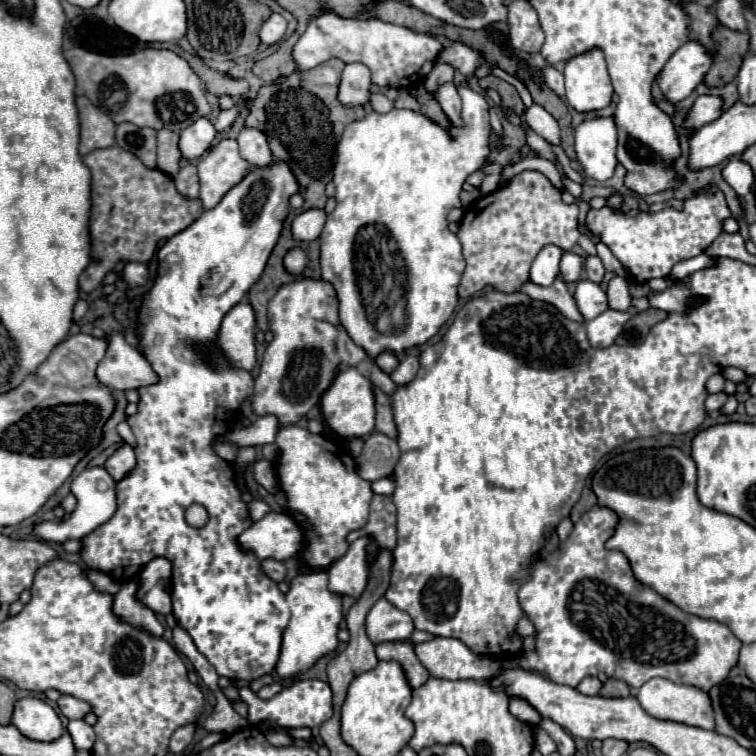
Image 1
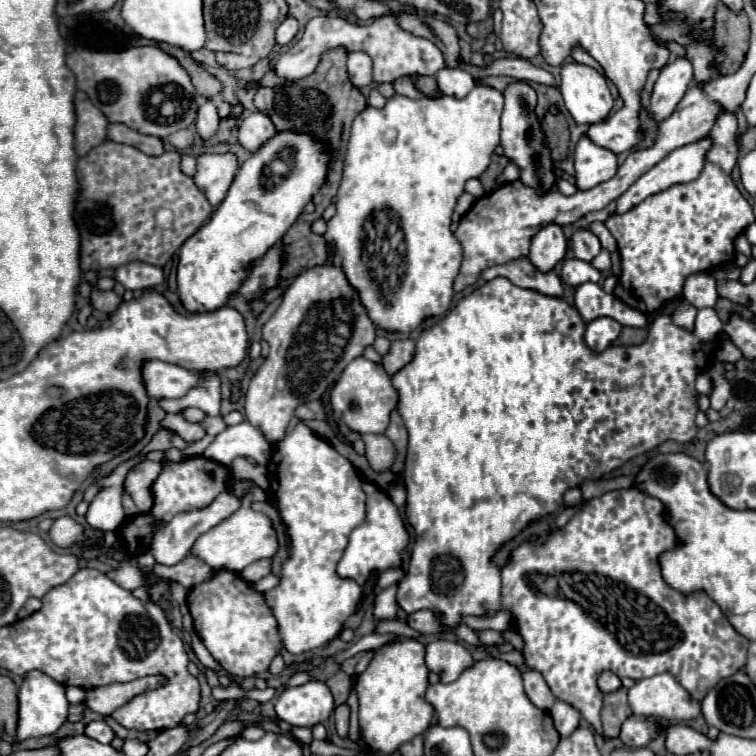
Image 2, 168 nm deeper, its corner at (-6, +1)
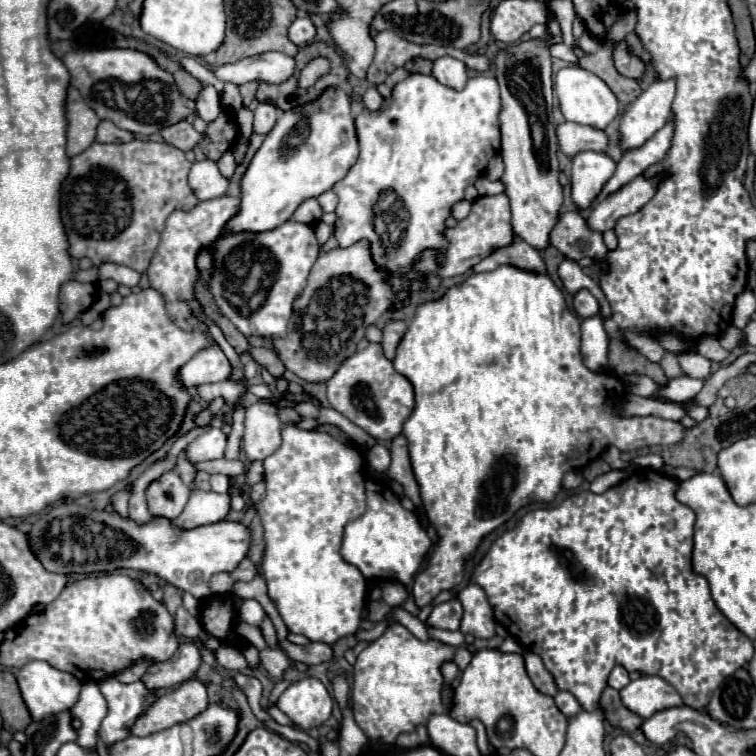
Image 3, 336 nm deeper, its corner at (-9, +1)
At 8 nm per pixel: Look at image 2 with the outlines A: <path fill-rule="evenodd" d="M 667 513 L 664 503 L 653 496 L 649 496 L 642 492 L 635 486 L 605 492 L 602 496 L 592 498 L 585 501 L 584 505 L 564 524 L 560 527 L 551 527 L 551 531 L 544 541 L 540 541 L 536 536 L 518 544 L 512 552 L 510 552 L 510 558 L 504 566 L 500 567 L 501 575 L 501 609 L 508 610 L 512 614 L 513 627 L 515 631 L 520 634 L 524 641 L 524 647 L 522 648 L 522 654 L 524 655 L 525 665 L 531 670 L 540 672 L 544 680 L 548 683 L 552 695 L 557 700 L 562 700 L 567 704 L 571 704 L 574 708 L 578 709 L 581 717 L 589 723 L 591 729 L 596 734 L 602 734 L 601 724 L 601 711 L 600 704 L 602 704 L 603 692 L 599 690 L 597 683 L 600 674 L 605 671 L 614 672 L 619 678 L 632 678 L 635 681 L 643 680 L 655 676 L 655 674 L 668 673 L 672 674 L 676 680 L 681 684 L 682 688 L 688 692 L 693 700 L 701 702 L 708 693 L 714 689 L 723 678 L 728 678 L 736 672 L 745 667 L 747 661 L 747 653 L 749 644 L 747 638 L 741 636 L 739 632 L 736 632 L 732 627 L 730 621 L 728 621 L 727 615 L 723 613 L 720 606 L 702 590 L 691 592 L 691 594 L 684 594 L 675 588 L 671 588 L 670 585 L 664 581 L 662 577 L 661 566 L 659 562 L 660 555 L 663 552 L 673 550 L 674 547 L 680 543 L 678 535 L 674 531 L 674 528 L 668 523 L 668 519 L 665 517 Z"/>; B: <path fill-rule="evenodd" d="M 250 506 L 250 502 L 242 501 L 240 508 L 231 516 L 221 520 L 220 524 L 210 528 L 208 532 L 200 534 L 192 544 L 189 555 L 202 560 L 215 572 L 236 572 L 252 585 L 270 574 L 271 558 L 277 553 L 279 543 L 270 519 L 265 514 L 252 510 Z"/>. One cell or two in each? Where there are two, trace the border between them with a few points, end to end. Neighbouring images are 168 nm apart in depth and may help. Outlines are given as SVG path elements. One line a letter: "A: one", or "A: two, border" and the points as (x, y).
A: one
B: two, border (270, 559), (256, 559), (238, 574)

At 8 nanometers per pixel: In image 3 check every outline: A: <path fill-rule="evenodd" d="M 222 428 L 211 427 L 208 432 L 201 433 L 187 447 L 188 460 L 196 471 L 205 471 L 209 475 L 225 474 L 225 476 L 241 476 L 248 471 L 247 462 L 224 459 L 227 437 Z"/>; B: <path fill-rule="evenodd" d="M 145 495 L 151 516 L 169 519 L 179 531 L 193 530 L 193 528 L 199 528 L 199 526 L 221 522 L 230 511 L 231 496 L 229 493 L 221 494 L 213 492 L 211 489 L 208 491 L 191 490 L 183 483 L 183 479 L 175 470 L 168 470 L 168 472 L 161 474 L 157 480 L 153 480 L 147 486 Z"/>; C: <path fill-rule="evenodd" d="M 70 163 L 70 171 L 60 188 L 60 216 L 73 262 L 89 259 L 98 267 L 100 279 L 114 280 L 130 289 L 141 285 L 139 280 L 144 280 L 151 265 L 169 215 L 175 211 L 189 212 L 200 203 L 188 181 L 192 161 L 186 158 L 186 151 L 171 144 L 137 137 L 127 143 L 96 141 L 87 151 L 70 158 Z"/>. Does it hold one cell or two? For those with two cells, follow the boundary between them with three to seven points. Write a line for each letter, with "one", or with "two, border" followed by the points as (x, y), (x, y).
A: two, border (222, 458), (196, 461), (193, 464)
B: two, border (192, 490), (182, 510), (169, 520)
C: two, border (98, 267), (103, 262), (122, 263), (144, 274)

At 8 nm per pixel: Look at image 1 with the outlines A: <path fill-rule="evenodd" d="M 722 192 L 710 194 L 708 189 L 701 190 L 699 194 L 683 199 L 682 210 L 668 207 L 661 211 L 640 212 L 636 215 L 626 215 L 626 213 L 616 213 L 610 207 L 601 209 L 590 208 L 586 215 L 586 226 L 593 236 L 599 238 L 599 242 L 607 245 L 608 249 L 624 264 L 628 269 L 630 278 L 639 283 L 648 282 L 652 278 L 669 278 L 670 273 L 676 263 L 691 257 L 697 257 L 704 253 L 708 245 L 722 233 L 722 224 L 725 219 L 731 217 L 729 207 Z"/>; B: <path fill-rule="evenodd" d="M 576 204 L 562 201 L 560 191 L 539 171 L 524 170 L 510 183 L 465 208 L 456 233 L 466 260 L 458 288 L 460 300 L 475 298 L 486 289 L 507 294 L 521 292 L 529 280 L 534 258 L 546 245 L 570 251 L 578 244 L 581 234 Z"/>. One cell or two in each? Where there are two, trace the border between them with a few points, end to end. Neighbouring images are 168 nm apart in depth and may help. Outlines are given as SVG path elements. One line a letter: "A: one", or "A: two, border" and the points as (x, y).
A: one
B: one

